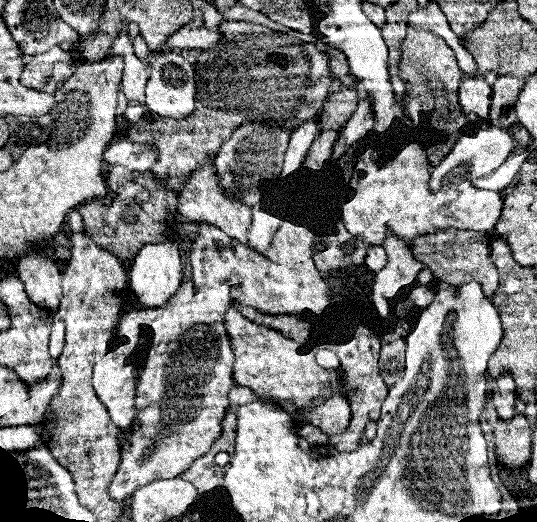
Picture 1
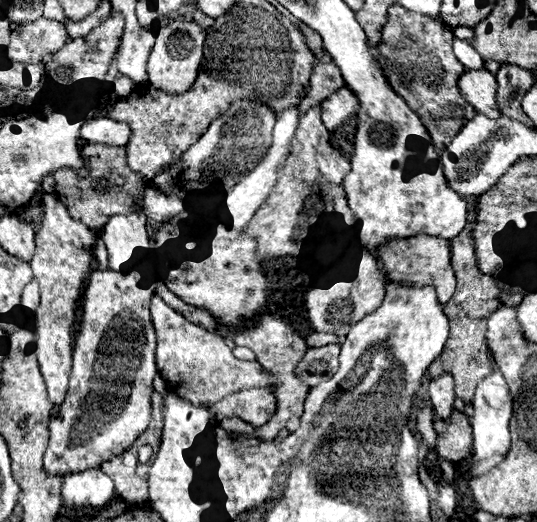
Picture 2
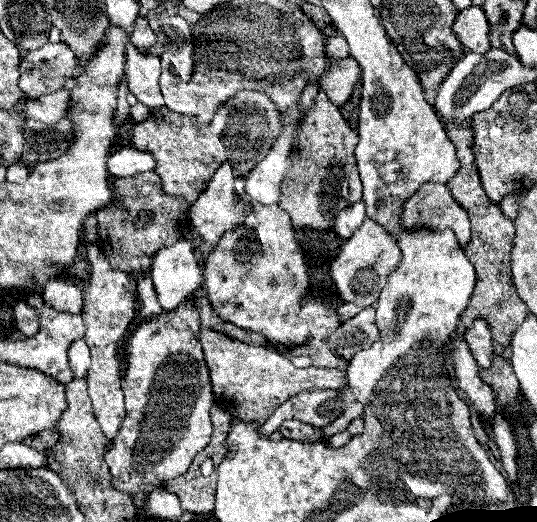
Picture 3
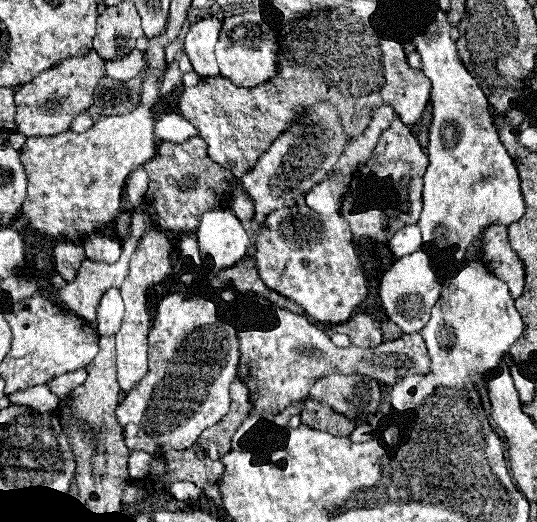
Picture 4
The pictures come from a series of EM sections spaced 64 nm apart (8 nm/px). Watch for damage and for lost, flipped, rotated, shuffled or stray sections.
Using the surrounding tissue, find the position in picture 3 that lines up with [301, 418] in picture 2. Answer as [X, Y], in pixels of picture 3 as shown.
[362, 416]

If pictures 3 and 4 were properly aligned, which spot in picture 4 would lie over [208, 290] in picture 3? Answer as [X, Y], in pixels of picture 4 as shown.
[253, 255]

